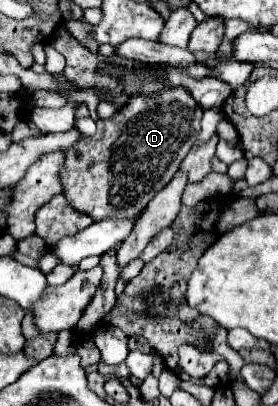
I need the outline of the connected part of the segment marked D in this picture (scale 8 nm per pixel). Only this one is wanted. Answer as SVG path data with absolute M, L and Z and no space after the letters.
M184 88L162 90L154 96L136 94L128 100L128 104L108 120L98 120L98 132L94 136L84 136L76 146L68 148L66 164L62 168L62 184L64 196L72 208L94 216L94 220L108 216L134 216L144 210L148 200L156 196L176 174L180 162L190 152L198 132L200 132L202 110L194 102L194 98Z

